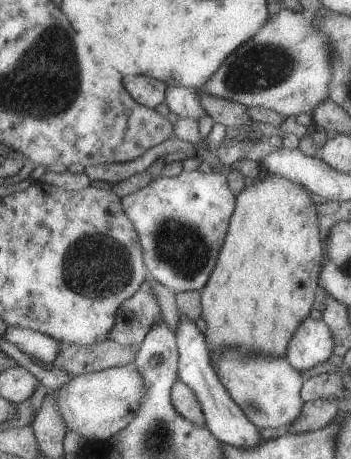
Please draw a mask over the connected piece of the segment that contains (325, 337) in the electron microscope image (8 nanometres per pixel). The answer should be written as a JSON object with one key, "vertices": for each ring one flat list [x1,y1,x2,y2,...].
{"vertices":[[306,316,288,340,285,358,302,373,302,370,326,361,332,353,332,338,328,326,321,320]]}

